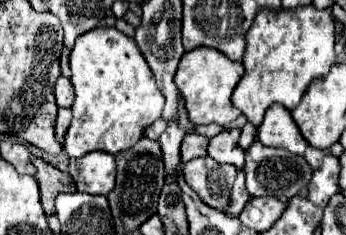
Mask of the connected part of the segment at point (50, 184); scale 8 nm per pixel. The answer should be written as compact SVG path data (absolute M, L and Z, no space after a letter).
M31 156L31 164L37 168L35 172L35 180L39 182L41 188L41 204L45 214L55 214L55 196L59 196L61 192L73 192L75 190L75 182L71 180L69 174L57 170L55 166L51 166L49 162L45 162L43 158Z

